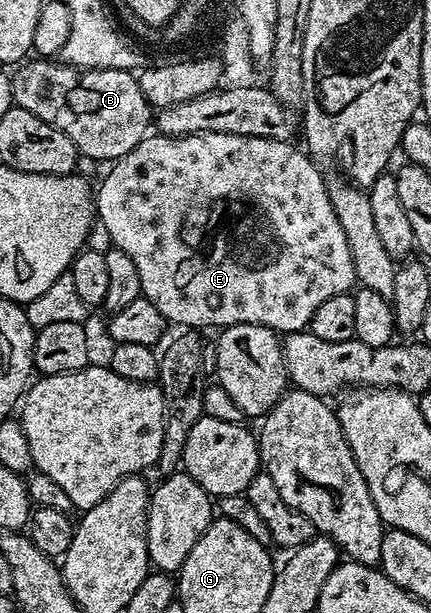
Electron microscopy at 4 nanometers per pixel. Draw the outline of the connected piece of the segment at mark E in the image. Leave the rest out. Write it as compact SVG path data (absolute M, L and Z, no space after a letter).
M192 132L189 136L150 134L107 167L110 169L102 185L96 188L97 219L98 216L102 219L110 235L109 243L132 258L140 278L141 295L152 302L152 306L156 306L156 310L160 310L162 317L171 325L204 330L209 324L262 324L279 334L301 332L309 325L311 314L320 302L324 302L324 298L350 292L355 287L348 242L344 238L344 230L340 230L340 222L336 222L336 212L332 210L324 176L318 173L317 166L313 164L315 161L301 147L293 146L293 143L284 140L227 132Z

